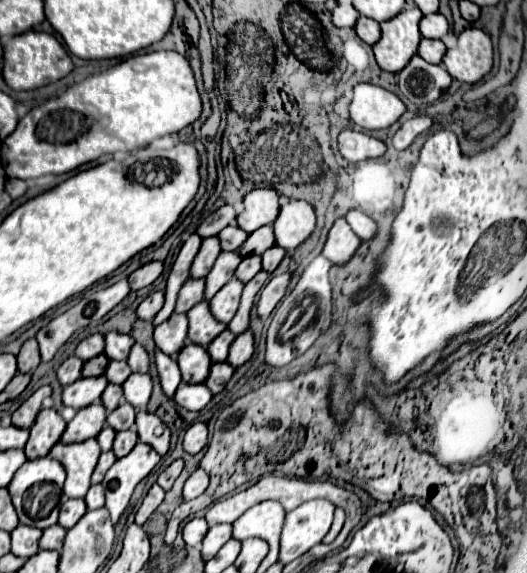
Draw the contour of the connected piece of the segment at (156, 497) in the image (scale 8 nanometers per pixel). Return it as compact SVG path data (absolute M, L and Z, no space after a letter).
M154 484L154 486L150 488L148 496L144 498L140 510L136 512L136 524L138 524L138 526L146 524L146 520L154 514L154 510L162 504L162 500L164 500L164 490L162 490L158 484Z

